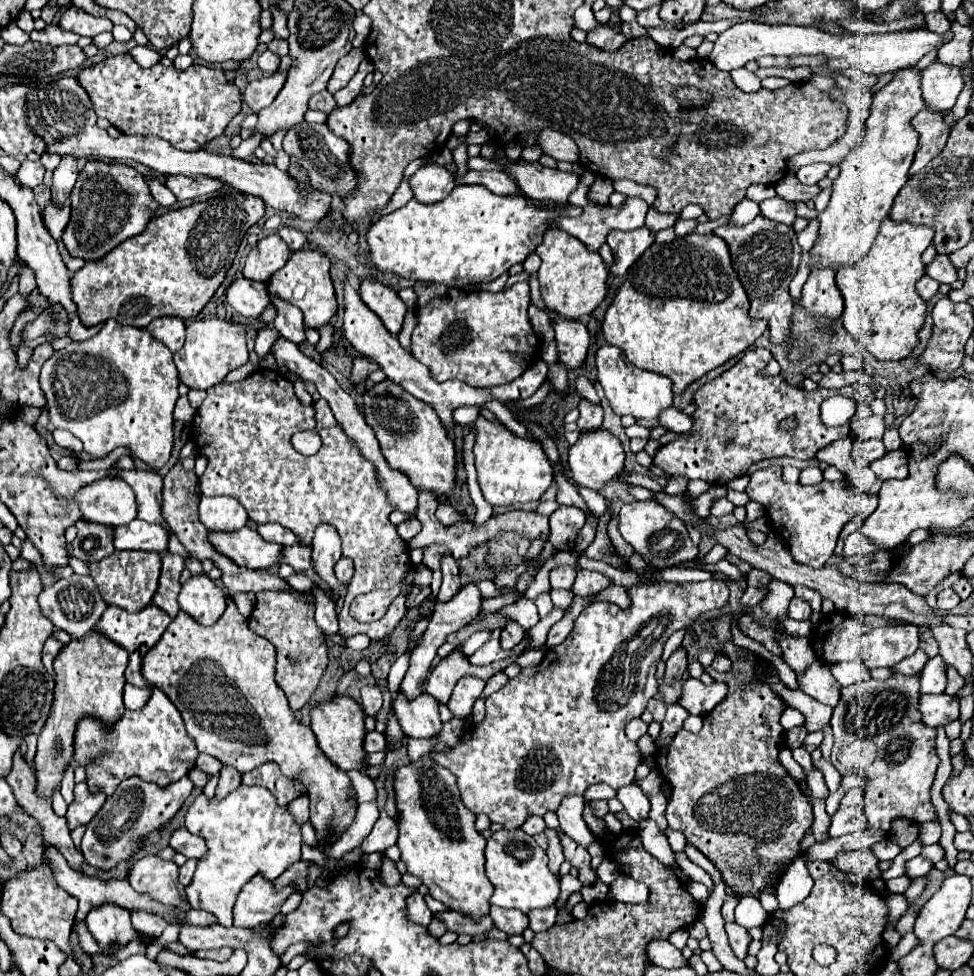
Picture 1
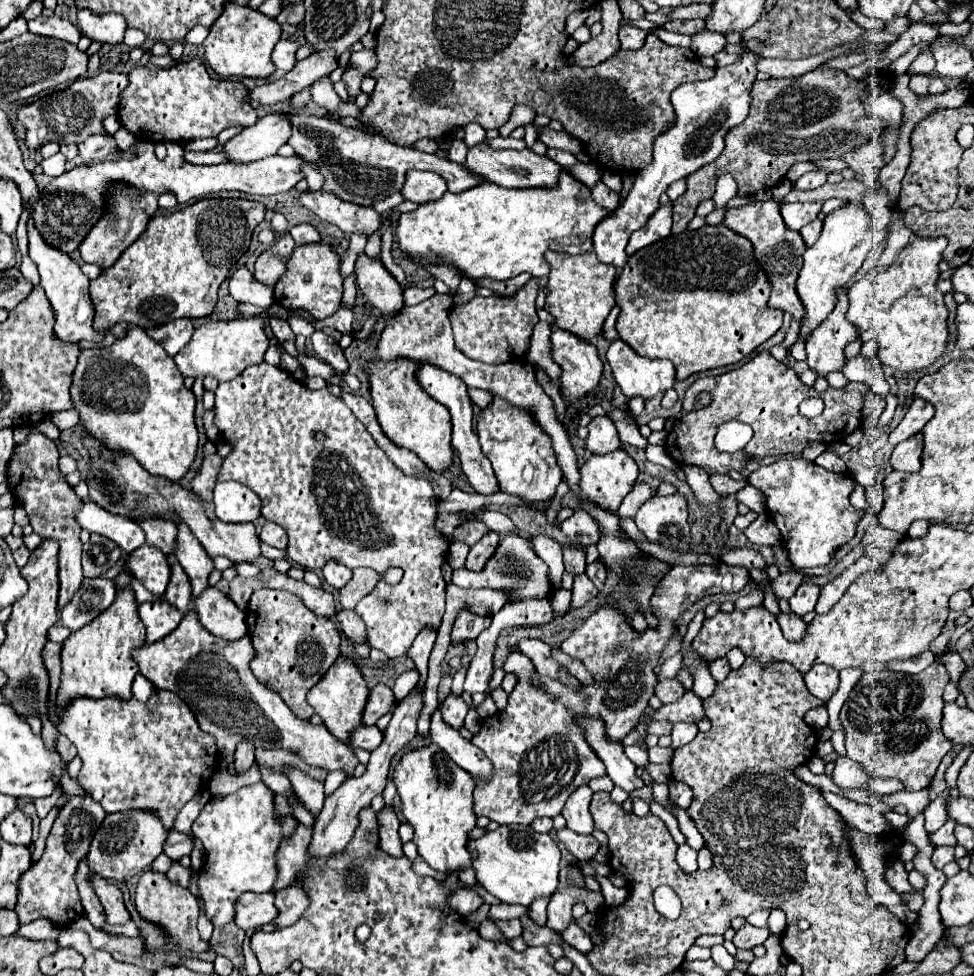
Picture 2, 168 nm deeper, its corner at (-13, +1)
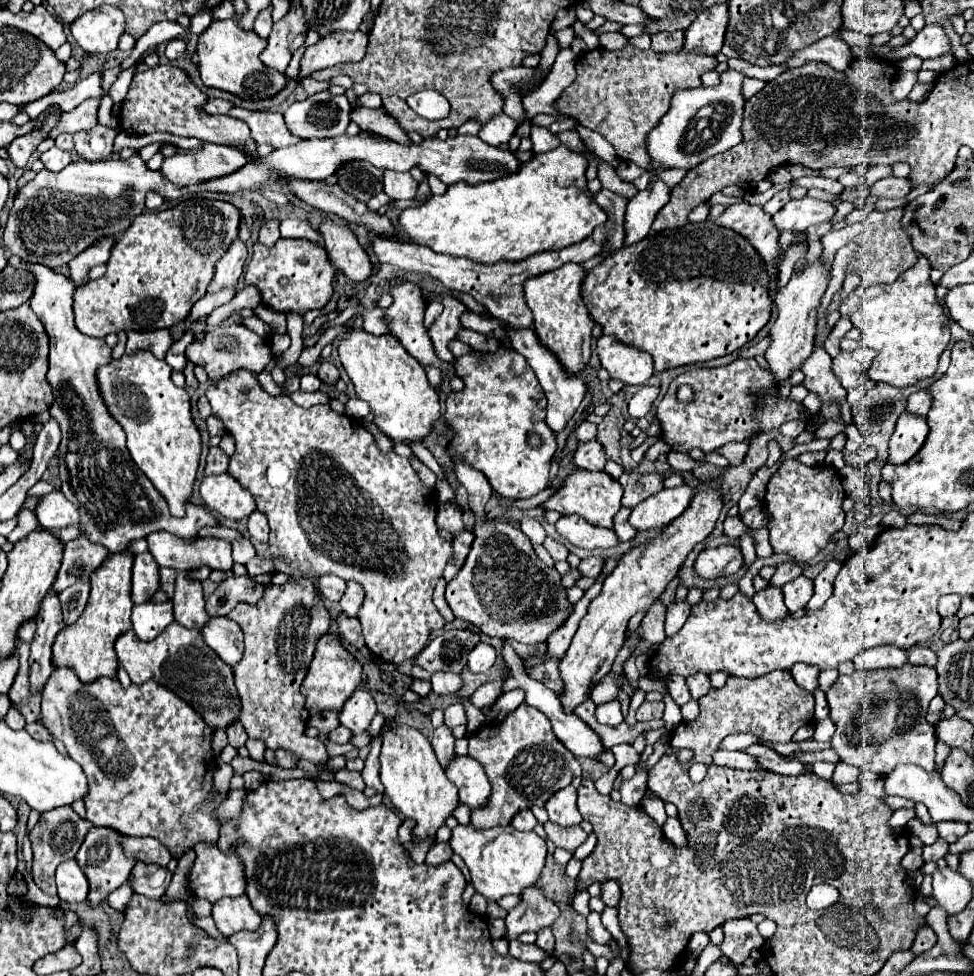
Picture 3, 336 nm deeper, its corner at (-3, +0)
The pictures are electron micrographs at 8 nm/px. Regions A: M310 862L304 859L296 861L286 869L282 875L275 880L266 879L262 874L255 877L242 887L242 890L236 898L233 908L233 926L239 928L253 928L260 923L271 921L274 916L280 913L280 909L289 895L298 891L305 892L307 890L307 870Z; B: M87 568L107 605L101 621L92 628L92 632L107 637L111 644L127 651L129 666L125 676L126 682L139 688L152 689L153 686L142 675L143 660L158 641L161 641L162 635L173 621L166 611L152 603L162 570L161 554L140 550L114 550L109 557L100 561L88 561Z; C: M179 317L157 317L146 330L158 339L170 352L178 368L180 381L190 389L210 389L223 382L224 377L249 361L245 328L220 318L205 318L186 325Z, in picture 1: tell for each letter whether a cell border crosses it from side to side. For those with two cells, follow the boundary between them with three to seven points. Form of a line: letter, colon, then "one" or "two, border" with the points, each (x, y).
A: two, border (274, 880), (273, 883), (278, 887), (294, 883), (297, 890)
B: two, border (151, 603), (137, 612), (128, 612), (123, 608), (112, 605), (107, 606)
C: two, border (186, 325), (183, 344), (172, 353)

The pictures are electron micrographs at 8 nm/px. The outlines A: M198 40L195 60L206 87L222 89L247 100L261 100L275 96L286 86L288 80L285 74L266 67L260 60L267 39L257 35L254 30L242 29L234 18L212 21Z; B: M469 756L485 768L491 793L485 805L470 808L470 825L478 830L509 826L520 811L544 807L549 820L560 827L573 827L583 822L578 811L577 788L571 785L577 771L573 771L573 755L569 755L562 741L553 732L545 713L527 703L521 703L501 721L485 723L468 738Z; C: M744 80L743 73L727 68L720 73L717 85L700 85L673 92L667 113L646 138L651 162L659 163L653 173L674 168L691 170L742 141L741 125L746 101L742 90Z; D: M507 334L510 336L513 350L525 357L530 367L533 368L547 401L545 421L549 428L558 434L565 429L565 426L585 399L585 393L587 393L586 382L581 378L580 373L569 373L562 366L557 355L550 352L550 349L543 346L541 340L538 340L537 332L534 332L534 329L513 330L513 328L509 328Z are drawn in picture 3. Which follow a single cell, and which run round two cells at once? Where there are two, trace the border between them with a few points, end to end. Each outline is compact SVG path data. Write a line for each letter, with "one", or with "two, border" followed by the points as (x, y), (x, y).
A: one
B: two, border (570, 785), (559, 789), (544, 806)
C: one
D: one

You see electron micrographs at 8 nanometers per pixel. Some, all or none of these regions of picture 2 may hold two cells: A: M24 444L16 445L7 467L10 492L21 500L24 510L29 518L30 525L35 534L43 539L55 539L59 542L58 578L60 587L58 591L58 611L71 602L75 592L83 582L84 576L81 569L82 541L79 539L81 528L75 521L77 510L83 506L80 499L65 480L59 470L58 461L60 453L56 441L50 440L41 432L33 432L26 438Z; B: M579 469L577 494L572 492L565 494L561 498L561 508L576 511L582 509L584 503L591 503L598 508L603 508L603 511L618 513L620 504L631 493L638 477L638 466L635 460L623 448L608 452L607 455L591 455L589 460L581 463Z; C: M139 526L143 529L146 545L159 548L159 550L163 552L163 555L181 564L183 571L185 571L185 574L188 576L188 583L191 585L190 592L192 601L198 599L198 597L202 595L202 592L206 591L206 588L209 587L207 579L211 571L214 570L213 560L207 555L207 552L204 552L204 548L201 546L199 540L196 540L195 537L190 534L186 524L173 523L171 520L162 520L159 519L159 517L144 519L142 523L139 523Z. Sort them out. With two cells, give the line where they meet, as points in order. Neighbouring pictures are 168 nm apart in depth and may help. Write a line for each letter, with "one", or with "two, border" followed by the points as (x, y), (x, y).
A: one
B: one
C: two, border (176, 523), (177, 549), (174, 552), (173, 558)

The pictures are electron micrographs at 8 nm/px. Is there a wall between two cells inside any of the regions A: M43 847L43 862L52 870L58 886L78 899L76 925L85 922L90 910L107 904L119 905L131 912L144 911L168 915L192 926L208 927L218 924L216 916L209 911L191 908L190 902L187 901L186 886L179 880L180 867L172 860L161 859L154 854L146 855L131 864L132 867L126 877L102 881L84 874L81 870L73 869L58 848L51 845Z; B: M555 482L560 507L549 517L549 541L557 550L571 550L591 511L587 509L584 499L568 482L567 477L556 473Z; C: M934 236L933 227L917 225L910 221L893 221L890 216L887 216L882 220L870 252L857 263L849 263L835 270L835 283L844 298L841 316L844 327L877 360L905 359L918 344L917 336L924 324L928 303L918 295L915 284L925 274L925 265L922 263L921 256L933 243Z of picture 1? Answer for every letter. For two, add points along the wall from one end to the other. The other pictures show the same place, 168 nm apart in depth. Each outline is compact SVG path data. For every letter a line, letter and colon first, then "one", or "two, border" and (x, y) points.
A: two, border (127, 876), (129, 884), (136, 891), (147, 892), (166, 904), (191, 908)
B: two, border (560, 505), (571, 504), (578, 506), (587, 516)
C: one

